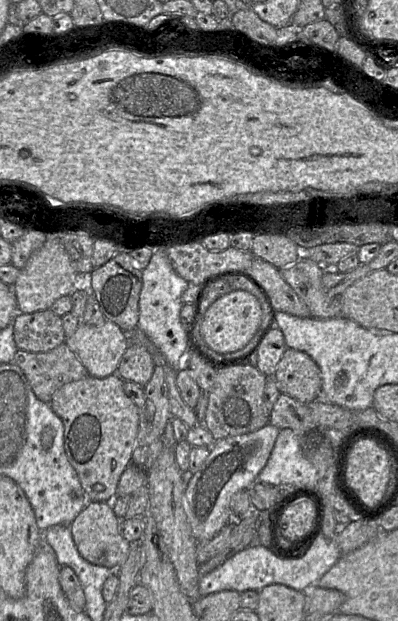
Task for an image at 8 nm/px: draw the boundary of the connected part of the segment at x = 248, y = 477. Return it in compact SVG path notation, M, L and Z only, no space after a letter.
M267 424L252 433L216 441L200 469L193 474L183 496L183 508L198 542L213 538L227 524L238 524L240 517L231 510L231 499L257 481L273 450L280 429Z

